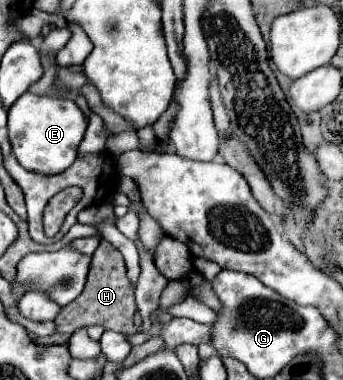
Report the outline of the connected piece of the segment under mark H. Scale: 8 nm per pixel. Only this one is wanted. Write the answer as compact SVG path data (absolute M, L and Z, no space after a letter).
M102 240L98 250L92 256L84 292L74 302L70 302L68 306L64 306L60 310L56 324L58 324L58 332L66 332L66 334L72 334L74 330L82 328L84 324L100 324L100 326L104 326L104 330L134 334L140 330L134 326L134 312L136 312L134 284L126 276L124 258L110 242Z

